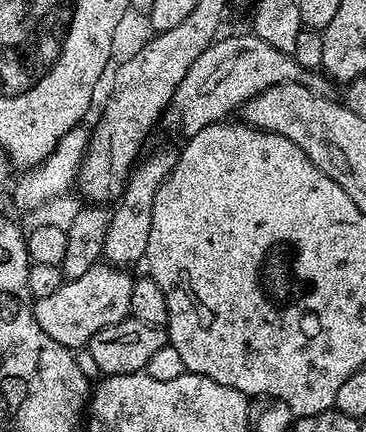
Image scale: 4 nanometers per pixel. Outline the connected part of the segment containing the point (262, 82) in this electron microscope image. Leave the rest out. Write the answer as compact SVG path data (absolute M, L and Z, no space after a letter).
M252 34L224 36L214 40L207 50L203 50L203 54L199 54L199 58L195 58L191 70L187 70L187 78L183 78L175 90L171 116L173 112L173 120L182 132L182 137L194 136L207 126L222 123L232 117L229 116L232 112L234 115L248 100L263 94L271 86L305 84L313 92L326 91L327 80L324 75L301 68L290 53L275 50L275 46L263 42L263 38Z

